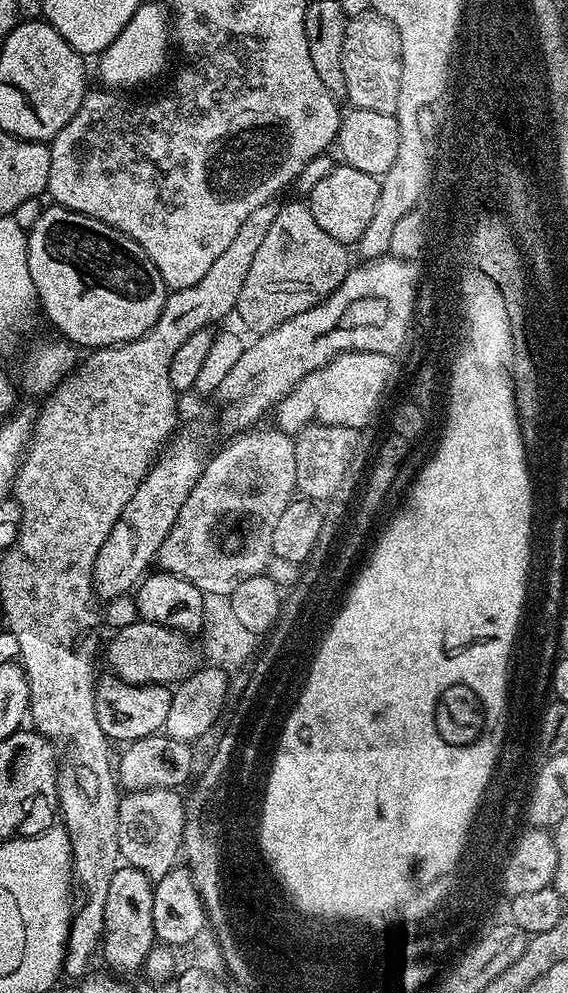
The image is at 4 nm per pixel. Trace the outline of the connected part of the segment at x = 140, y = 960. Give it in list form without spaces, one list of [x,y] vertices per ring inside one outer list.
[[[127,866],[117,867],[114,878],[110,878],[110,891],[106,894],[106,914],[104,915],[104,935],[102,937],[102,956],[104,952],[104,960],[109,964],[111,971],[116,974],[124,974],[120,972],[132,972],[143,969],[144,959],[147,958],[147,952],[151,950],[152,946],[157,943],[156,931],[154,930],[154,894],[152,889],[154,887],[153,881],[149,880],[143,872],[139,872],[136,868]]]

